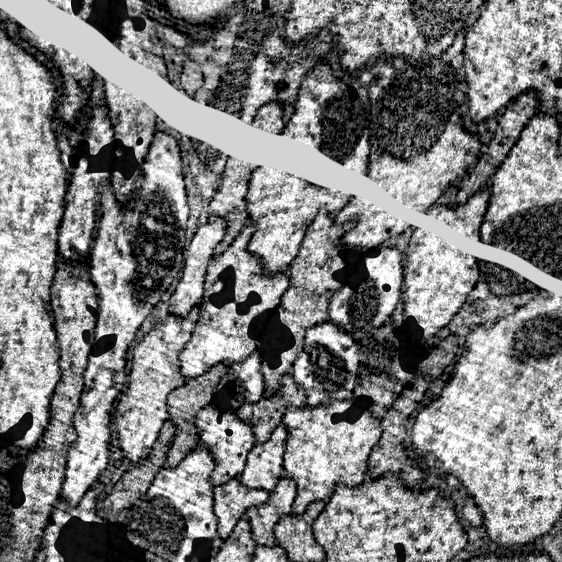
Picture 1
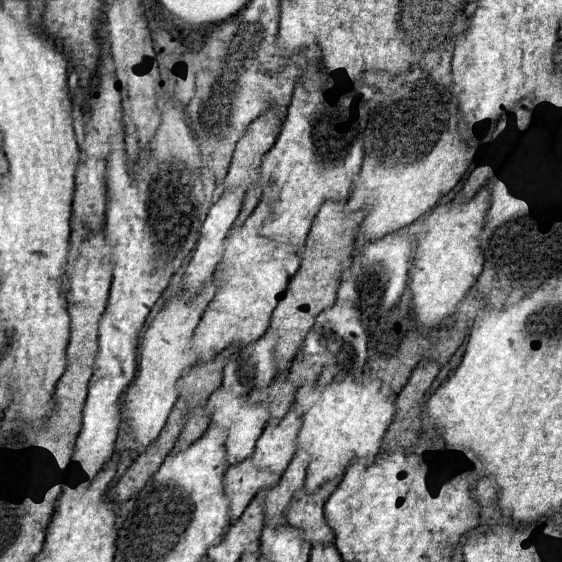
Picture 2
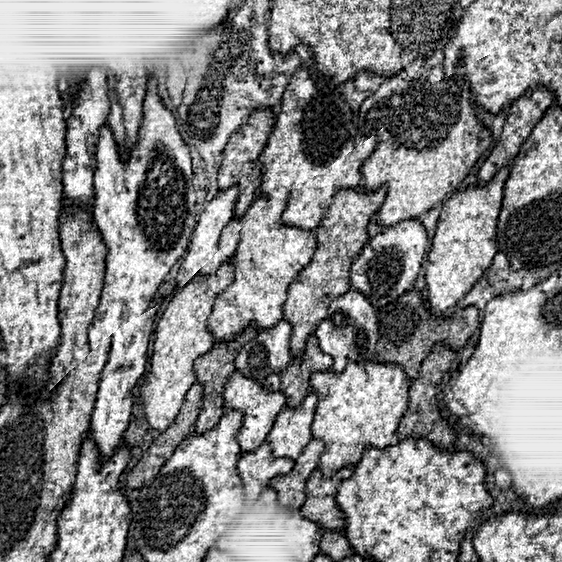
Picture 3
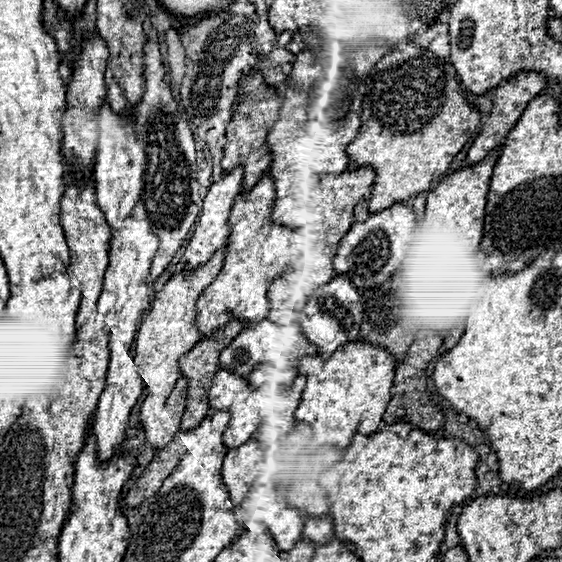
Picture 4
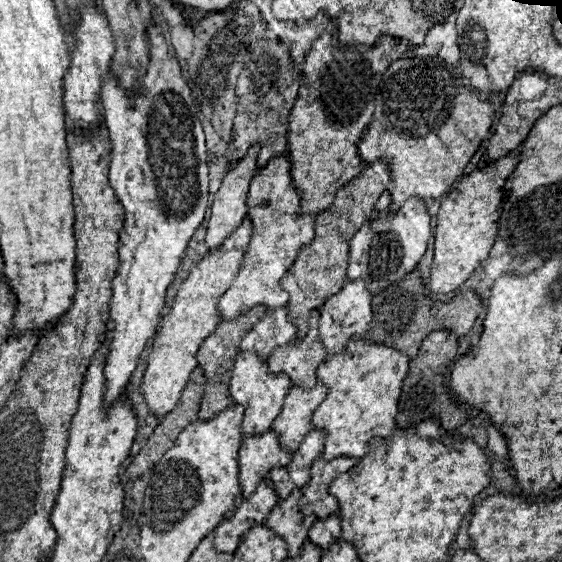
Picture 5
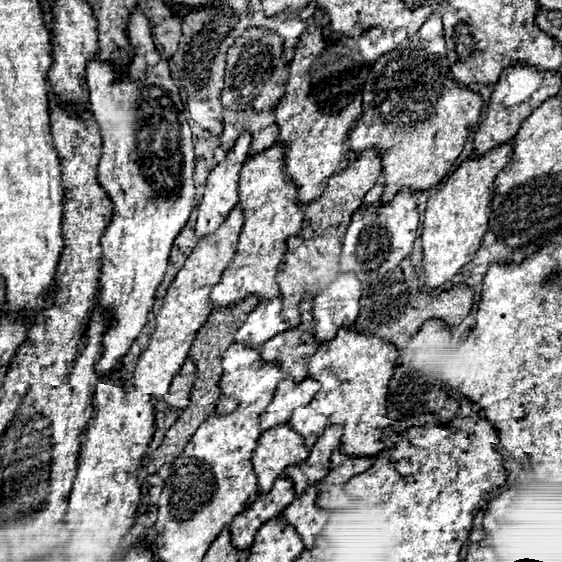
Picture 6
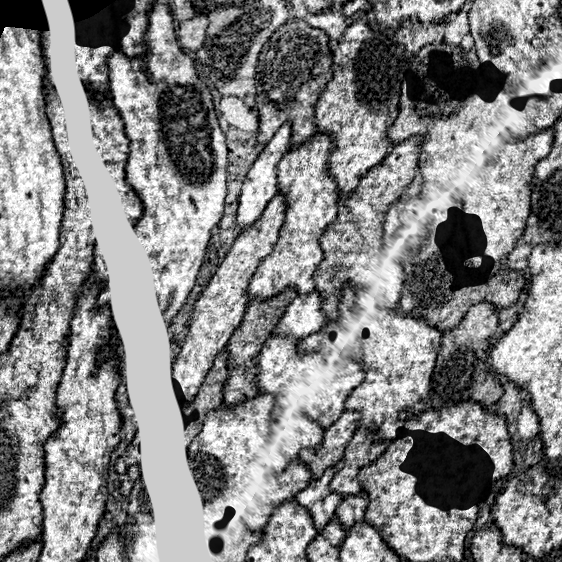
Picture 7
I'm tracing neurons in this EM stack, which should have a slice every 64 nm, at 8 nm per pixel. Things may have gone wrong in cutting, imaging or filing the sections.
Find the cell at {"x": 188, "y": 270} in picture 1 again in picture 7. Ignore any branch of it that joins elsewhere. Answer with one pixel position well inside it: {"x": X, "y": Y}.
{"x": 261, "y": 184}

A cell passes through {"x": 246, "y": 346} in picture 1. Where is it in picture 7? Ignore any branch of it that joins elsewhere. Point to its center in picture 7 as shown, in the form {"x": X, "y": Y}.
{"x": 312, "y": 194}

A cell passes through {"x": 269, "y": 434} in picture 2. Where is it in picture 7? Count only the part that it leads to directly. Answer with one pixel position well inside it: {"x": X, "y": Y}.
{"x": 325, "y": 404}

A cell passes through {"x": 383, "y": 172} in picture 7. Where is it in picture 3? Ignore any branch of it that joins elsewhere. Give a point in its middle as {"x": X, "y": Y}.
{"x": 344, "y": 233}

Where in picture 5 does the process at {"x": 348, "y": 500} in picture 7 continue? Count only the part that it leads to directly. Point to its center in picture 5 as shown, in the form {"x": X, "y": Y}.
{"x": 326, "y": 531}

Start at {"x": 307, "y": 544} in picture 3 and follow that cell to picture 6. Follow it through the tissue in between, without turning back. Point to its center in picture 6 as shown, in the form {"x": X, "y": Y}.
{"x": 304, "y": 513}

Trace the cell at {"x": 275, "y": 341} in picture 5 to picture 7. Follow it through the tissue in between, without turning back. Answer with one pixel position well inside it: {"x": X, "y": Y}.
{"x": 305, "y": 316}

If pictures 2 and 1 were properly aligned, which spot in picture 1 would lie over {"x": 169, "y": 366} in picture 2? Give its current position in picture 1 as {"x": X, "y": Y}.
{"x": 162, "y": 378}

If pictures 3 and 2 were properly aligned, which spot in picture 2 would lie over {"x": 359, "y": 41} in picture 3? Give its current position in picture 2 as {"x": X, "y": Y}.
{"x": 370, "y": 34}

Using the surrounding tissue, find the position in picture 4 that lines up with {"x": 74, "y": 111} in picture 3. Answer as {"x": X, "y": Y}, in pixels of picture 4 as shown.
{"x": 76, "y": 101}

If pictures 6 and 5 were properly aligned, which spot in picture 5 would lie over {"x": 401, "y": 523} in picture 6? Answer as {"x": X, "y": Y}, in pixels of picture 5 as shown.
{"x": 387, "y": 522}

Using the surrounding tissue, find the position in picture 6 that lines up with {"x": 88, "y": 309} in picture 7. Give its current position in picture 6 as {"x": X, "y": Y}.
{"x": 100, "y": 298}

